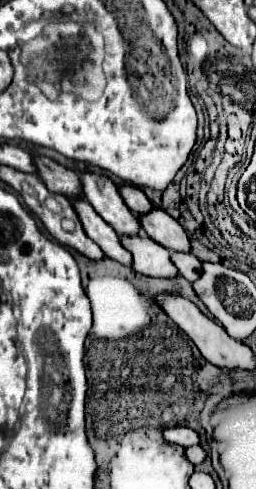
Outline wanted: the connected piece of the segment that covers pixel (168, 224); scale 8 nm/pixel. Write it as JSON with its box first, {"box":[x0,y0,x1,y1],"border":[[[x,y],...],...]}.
{"box":[139,209,191,253],"border":[[[153,209],[147,215],[139,215],[141,227],[143,231],[157,241],[159,245],[163,245],[169,251],[181,251],[181,253],[191,253],[191,241],[187,231],[179,225],[179,221],[175,221],[171,215],[167,215],[161,209]]]}

